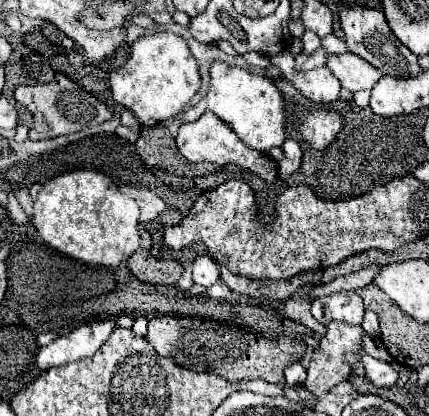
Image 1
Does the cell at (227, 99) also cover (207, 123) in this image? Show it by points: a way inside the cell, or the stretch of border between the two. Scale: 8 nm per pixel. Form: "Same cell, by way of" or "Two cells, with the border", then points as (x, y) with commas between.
Two cells, with the border (180, 123), (194, 122), (204, 112), (210, 111), (218, 116), (218, 118), (224, 120), (224, 122), (227, 122), (236, 133)

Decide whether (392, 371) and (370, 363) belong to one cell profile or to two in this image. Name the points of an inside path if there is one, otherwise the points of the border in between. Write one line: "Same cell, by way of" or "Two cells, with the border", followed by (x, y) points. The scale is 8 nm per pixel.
Same cell, by way of (381, 368)

